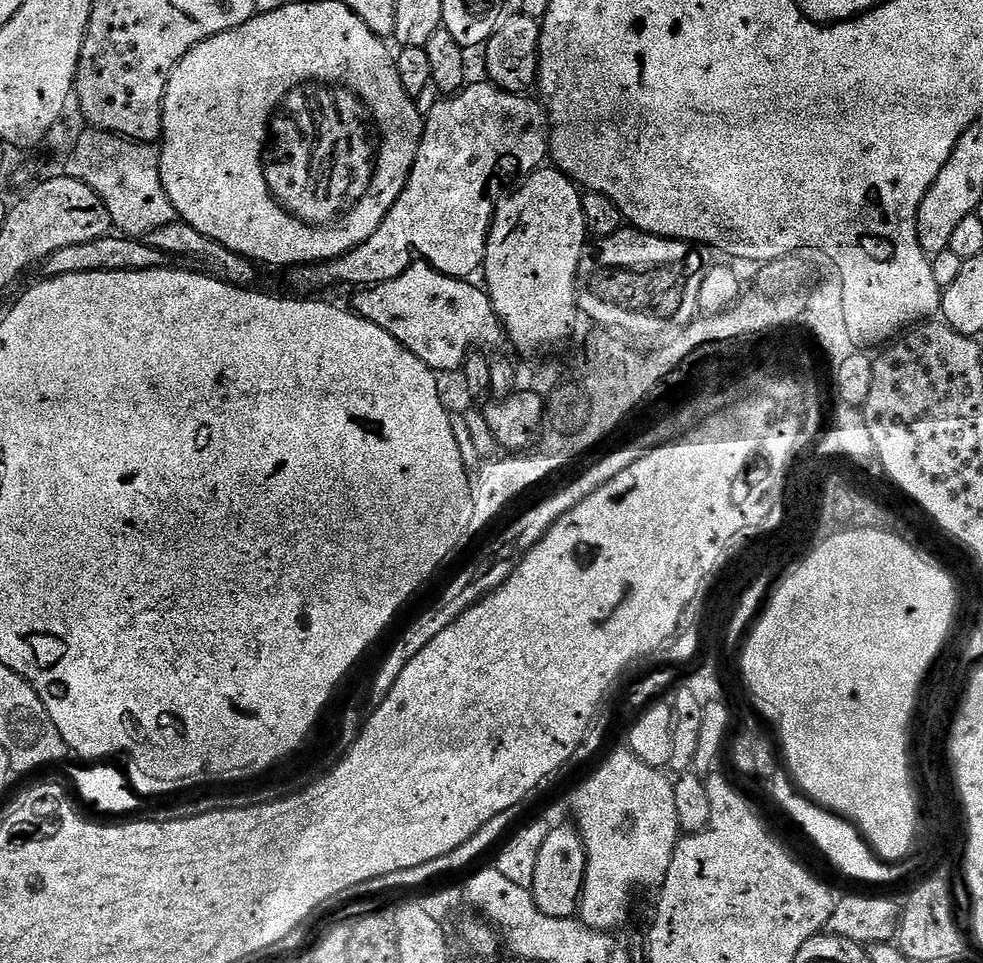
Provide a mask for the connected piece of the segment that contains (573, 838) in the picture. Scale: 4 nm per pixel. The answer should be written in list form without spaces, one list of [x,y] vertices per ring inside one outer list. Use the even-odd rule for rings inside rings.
[[[553,827],[552,832],[542,845],[538,853],[538,864],[534,871],[534,880],[531,886],[534,902],[542,914],[550,918],[570,919],[577,915],[580,906],[580,897],[585,895],[584,880],[588,871],[588,855],[584,843],[575,827]]]

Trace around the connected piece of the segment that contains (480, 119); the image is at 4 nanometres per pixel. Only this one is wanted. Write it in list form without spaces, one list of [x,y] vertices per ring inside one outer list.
[[[491,82],[483,83],[484,84],[469,83],[467,86],[461,88],[455,95],[440,98],[440,101],[438,101],[429,112],[427,109],[422,142],[418,146],[418,158],[410,170],[410,178],[406,182],[406,186],[402,190],[398,202],[394,202],[390,214],[386,214],[382,226],[378,226],[378,230],[374,230],[374,234],[370,234],[370,238],[366,238],[366,242],[362,242],[357,248],[351,248],[345,256],[337,256],[335,260],[325,260],[318,264],[301,264],[293,267],[291,271],[287,273],[287,276],[289,275],[288,284],[296,291],[293,293],[320,294],[323,288],[332,288],[335,284],[371,286],[373,284],[381,284],[382,282],[390,282],[394,278],[398,278],[398,274],[402,274],[409,266],[417,263],[417,261],[429,264],[431,268],[447,276],[472,278],[475,272],[477,275],[477,273],[481,271],[484,255],[486,254],[486,246],[488,245],[488,235],[492,229],[492,219],[496,213],[498,203],[496,180],[517,179],[516,181],[519,181],[521,178],[527,178],[530,173],[541,167],[550,156],[548,150],[548,113],[544,111],[543,103],[531,95],[507,92],[506,90],[496,87],[496,85]]]

